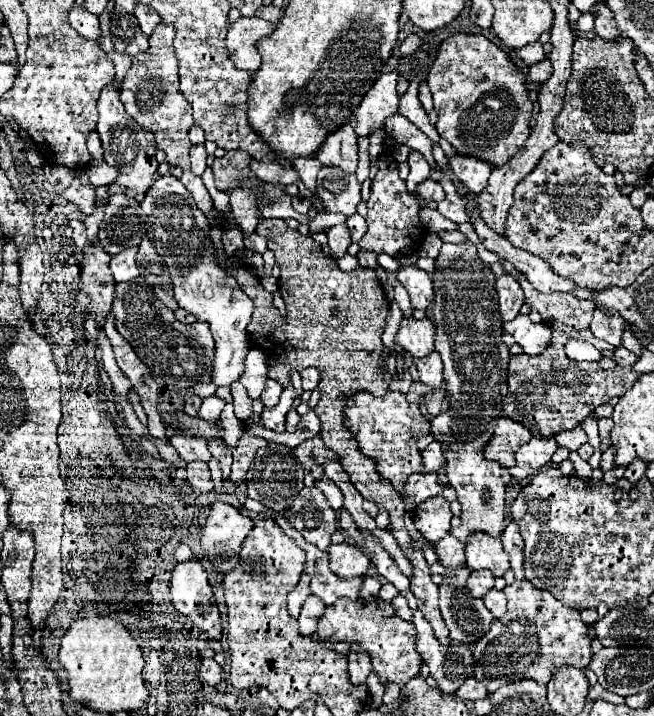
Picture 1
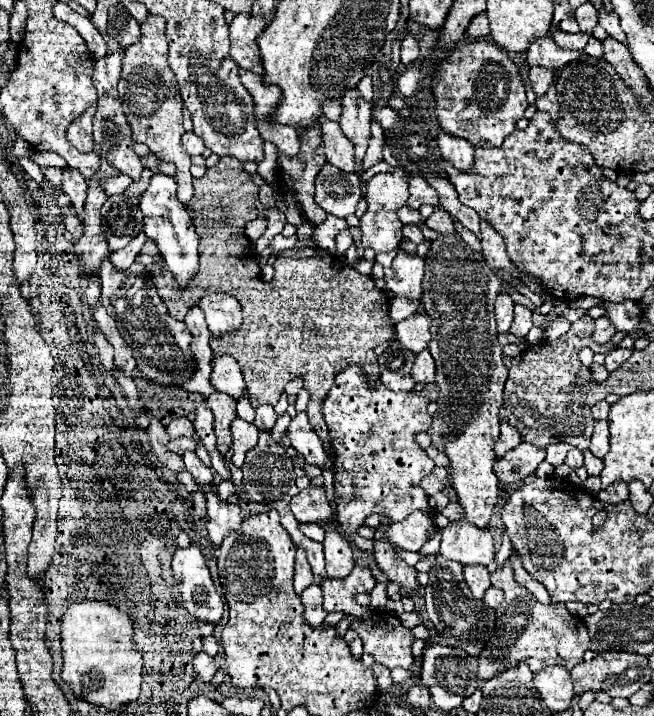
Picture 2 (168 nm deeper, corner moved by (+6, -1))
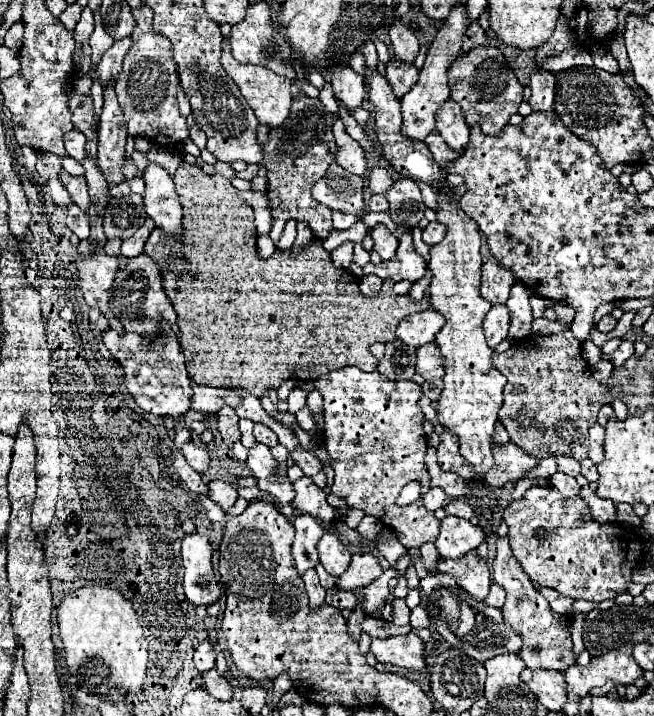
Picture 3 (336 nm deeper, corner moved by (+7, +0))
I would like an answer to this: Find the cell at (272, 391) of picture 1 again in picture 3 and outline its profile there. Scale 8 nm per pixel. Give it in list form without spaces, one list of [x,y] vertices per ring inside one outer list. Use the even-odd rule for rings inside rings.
[[[257,423],[253,433],[255,433],[255,439],[257,439],[257,443],[263,443],[263,445],[267,445],[267,447],[275,447],[275,445],[277,445],[275,433],[273,433],[269,427],[263,427],[261,423]]]

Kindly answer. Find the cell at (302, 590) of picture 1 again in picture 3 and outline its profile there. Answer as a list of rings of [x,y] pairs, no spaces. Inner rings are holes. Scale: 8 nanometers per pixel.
[[[297,515],[293,525],[295,525],[293,559],[295,559],[297,571],[303,575],[307,569],[311,569],[319,563],[319,555],[317,555],[315,545],[323,535],[323,527],[311,515]]]

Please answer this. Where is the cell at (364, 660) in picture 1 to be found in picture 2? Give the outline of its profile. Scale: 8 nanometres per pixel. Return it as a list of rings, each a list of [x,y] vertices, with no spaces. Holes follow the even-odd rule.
[[[348,630],[346,636],[344,636],[344,640],[346,640],[352,656],[354,656],[356,660],[360,660],[360,658],[362,658],[362,640],[360,640],[360,636],[358,636],[354,630]]]

